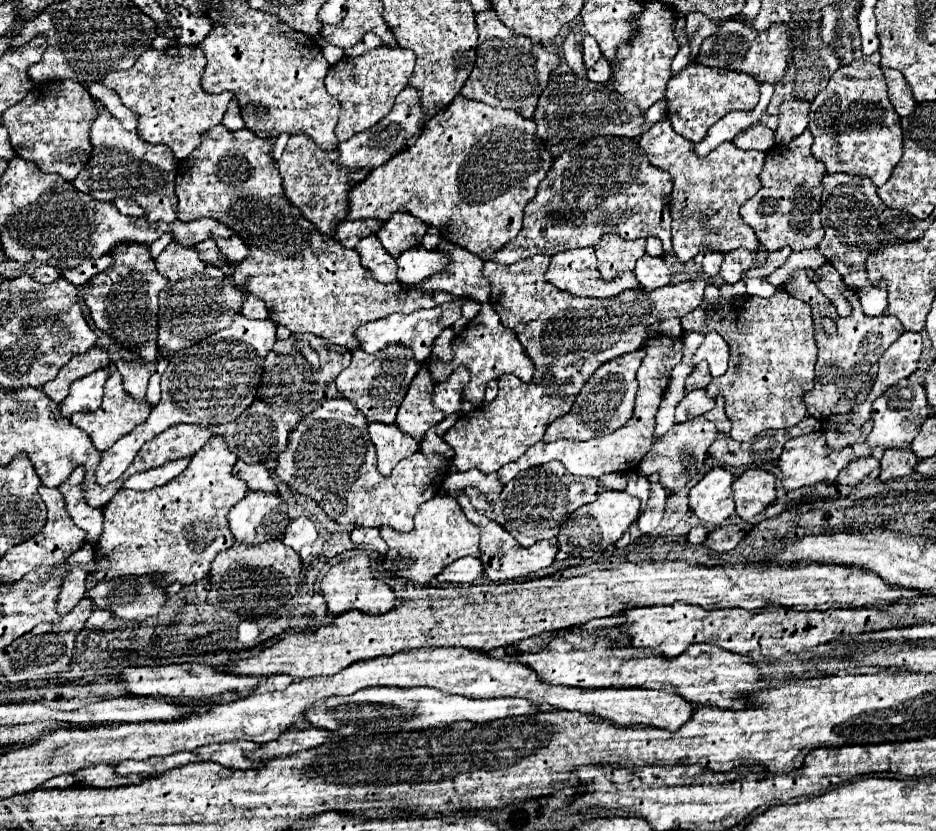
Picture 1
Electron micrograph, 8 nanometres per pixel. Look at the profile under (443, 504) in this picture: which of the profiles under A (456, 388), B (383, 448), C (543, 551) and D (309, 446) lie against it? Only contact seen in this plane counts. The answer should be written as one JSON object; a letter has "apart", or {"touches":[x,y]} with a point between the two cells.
{"A":"apart","B":"apart","C":{"touches":[479,531]},"D":{"touches":[414,518]}}

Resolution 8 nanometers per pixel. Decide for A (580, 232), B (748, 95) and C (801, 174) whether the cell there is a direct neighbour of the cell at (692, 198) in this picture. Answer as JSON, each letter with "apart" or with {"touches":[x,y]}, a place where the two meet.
{"A":{"touches":[670,193]},"B":{"touches":[677,132]},"C":{"touches":[749,199]}}

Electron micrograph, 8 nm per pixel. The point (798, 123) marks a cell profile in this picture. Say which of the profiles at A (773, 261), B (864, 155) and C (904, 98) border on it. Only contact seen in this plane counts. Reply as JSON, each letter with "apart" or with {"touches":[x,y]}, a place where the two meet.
{"A":"apart","B":{"touches":[808,115]},"C":"apart"}

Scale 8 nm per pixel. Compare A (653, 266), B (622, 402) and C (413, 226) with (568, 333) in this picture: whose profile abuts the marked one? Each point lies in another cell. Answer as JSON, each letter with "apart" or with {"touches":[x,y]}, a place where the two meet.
{"A":{"touches":[655,288]},"B":{"touches":[584,385]},"C":"apart"}

